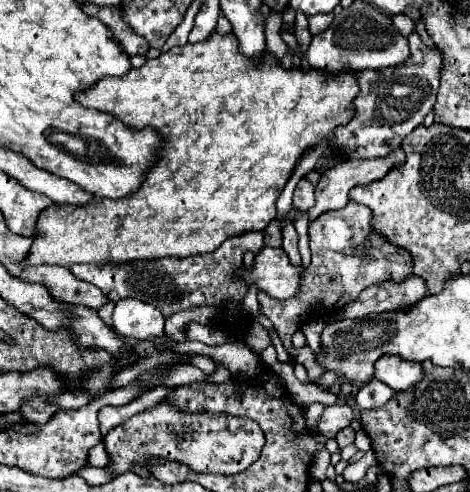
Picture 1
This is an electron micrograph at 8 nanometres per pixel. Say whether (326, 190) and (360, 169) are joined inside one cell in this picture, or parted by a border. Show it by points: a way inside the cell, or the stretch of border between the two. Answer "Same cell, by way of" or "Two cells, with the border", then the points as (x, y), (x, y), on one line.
Same cell, by way of (341, 178)

